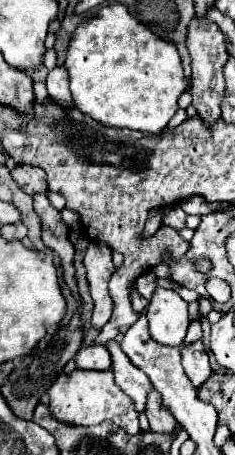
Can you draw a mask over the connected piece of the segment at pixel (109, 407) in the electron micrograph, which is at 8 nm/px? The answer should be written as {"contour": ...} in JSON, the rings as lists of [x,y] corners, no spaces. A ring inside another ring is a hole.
{"contour":[[[74,370],[70,374],[60,374],[56,382],[48,390],[50,402],[48,408],[58,422],[74,424],[74,426],[94,426],[104,420],[114,422],[124,428],[128,434],[138,434],[138,412],[134,410],[134,402],[128,394],[124,394],[116,382],[112,370]]]}

